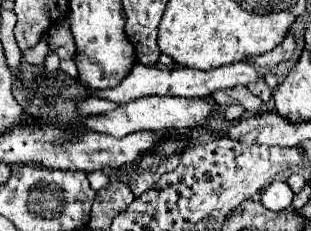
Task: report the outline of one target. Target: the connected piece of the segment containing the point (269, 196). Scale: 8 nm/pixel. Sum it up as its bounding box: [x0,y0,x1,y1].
[262,181,292,211]

